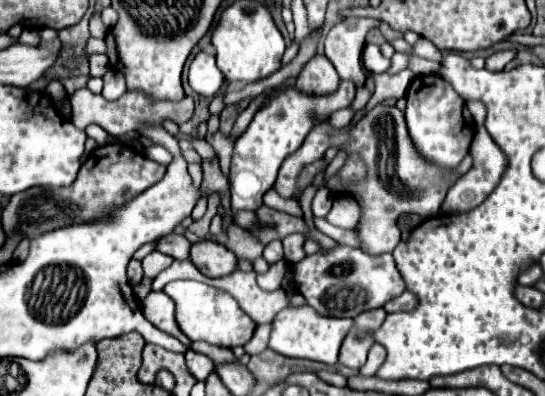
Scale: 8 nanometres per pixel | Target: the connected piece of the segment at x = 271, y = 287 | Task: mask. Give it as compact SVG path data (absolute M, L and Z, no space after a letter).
M280 260L280 262L272 264L266 274L260 274L258 276L258 286L262 290L266 290L266 292L274 292L276 288L280 288L286 272L288 272L288 262L286 260Z

